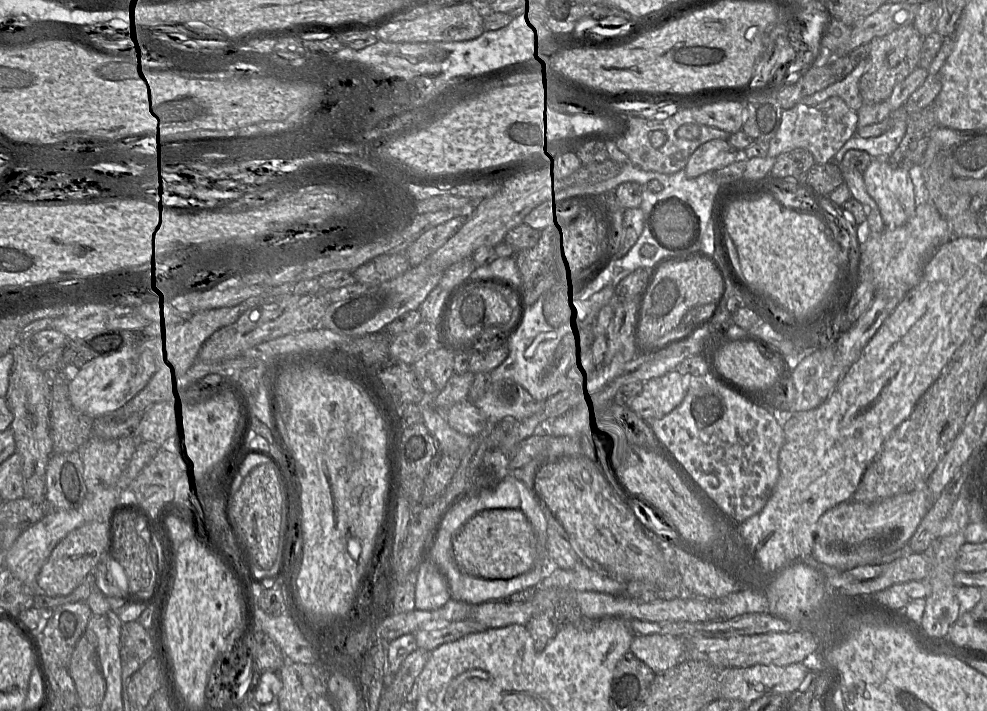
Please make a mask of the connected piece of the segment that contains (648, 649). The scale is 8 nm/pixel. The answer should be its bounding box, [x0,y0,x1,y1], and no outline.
[629,634,686,675]

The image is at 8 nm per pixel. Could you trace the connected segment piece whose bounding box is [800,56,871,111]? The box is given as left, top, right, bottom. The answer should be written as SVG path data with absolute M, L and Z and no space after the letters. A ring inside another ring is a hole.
M868 56L857 66L855 66L845 78L835 81L825 89L803 98L800 102L806 105L817 105L823 101L826 101L830 97L838 96L850 109L858 111L864 104L859 91L859 80L869 69L870 65L871 60Z

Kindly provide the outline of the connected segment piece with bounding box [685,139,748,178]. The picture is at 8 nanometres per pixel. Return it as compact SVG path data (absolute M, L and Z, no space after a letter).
M714 139L696 149L688 160L685 172L688 177L695 178L747 159L745 150L737 150L728 140Z

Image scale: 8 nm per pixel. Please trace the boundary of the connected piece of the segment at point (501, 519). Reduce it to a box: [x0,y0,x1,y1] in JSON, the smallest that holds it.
[453,510,540,579]

